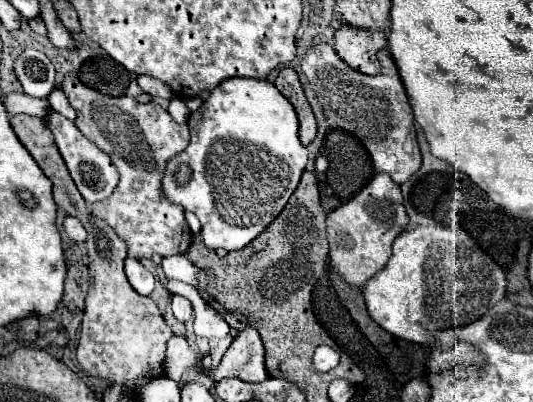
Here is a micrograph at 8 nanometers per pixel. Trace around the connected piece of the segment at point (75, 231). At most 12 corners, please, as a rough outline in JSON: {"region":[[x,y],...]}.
{"region":[[66,217],[64,229],[76,241],[86,241],[86,229],[78,217]]}

